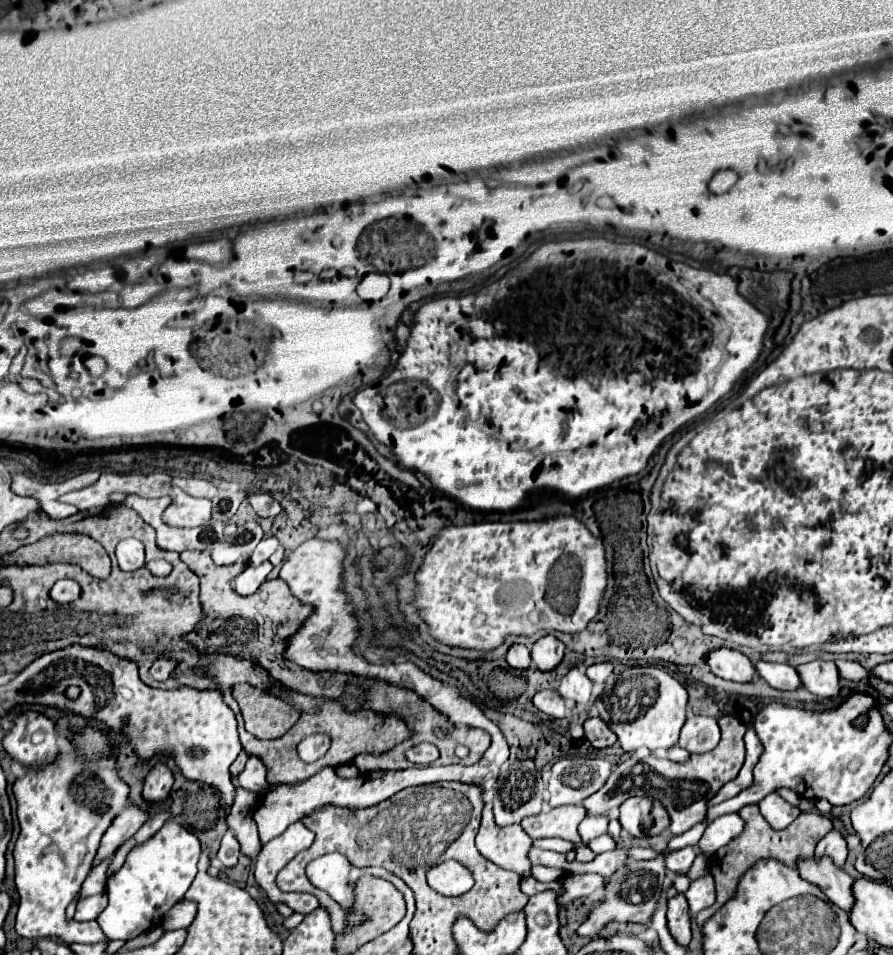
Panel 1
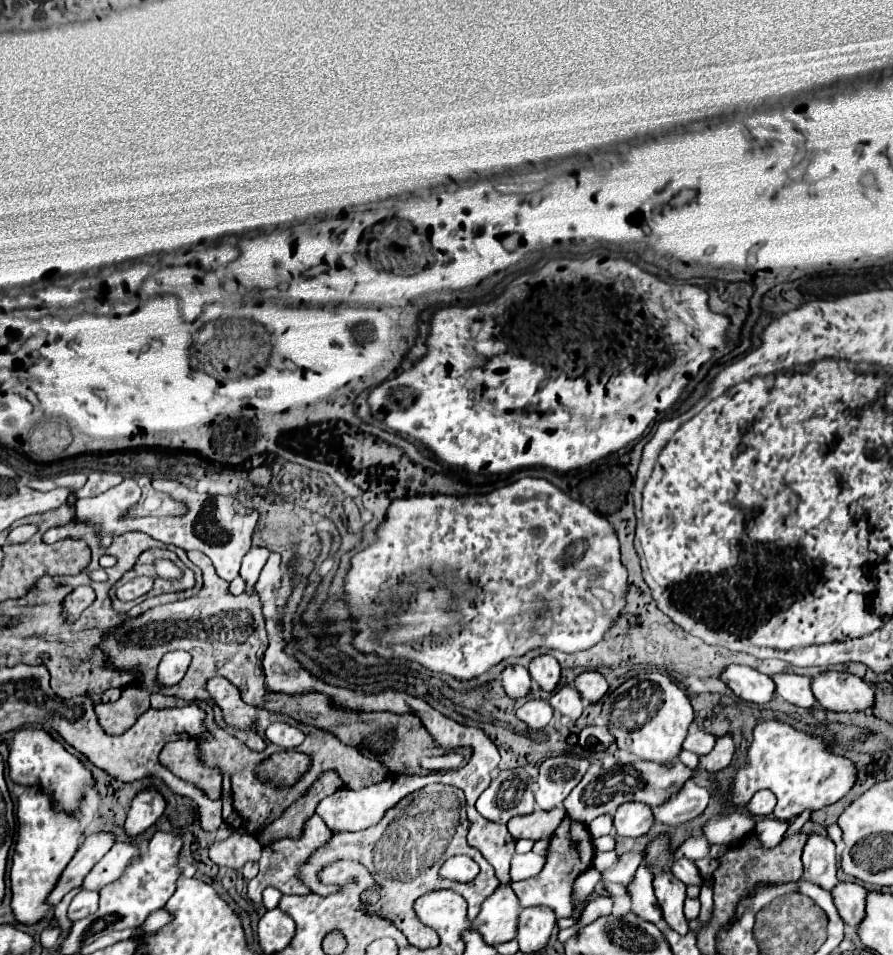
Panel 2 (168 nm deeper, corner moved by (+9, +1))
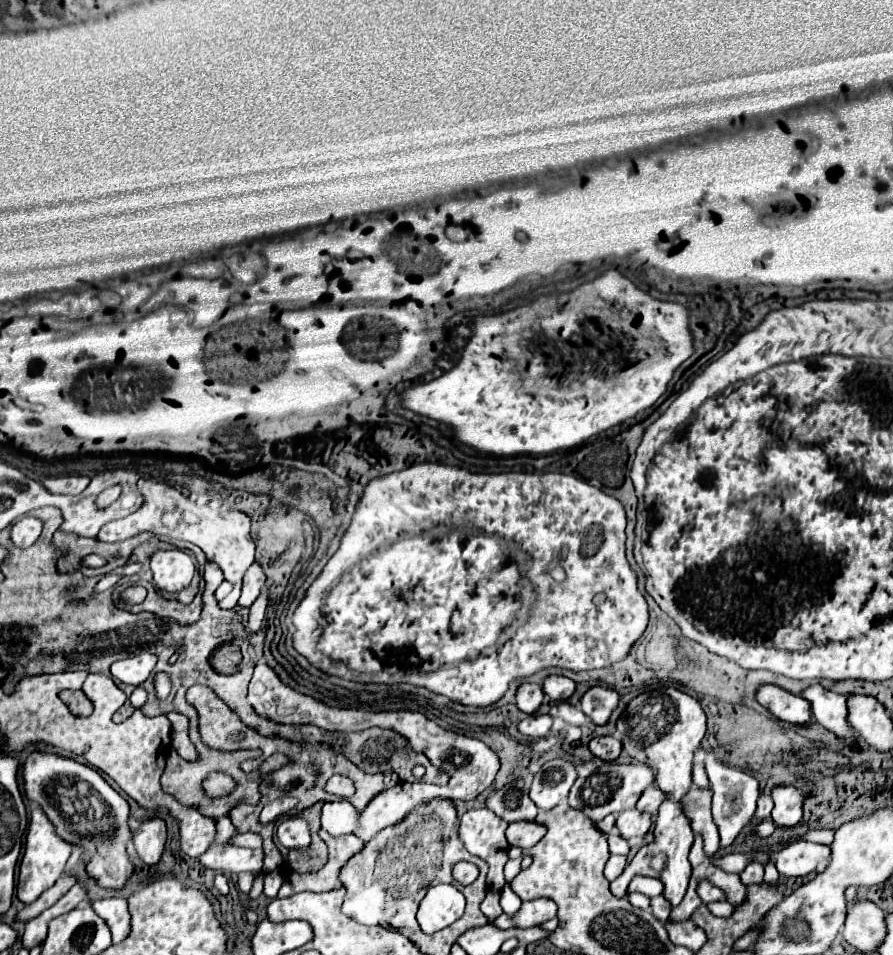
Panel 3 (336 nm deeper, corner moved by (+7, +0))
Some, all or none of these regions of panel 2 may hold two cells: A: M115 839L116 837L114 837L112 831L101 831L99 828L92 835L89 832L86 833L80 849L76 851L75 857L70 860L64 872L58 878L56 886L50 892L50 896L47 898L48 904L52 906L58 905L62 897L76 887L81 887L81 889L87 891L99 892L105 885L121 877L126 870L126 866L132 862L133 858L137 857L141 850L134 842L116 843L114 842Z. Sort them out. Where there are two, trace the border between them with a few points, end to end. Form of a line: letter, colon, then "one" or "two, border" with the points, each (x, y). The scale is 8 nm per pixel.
A: two, border (115, 842), (91, 867), (83, 878), (81, 886)

